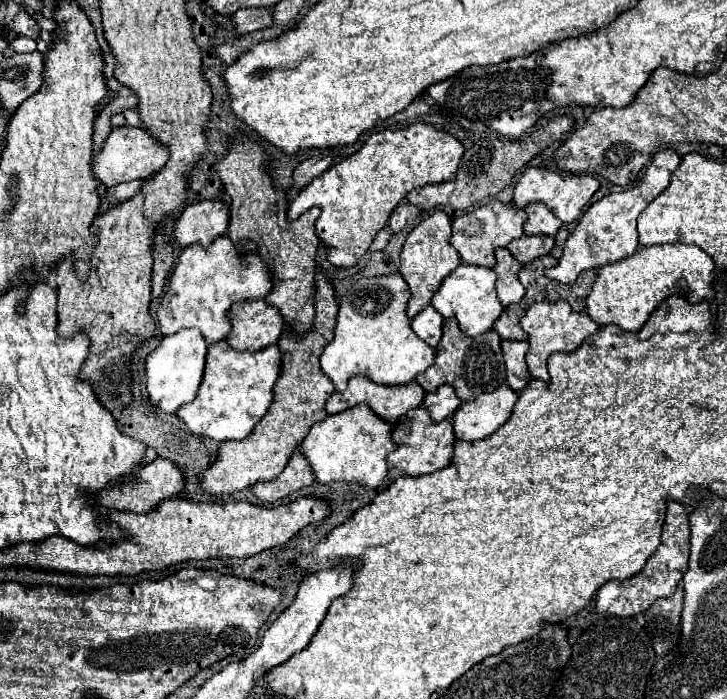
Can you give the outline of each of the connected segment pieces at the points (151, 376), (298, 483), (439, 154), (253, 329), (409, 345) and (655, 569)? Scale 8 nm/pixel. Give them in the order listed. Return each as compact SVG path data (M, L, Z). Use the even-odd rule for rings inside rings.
M184 329L164 337L162 343L146 357L146 391L152 407L164 413L174 413L180 405L190 403L196 397L196 391L202 383L206 363L204 359L206 359L206 343L200 331Z
M294 451L288 465L284 471L272 479L272 481L262 481L252 487L252 493L262 501L262 503L276 503L294 491L308 487L314 483L314 475L308 467L308 461L300 457L300 451Z
M416 123L398 131L374 133L354 155L332 165L322 175L318 175L310 185L304 187L296 195L296 199L288 205L288 219L296 219L298 213L304 213L312 205L318 205L322 213L316 219L316 235L328 247L328 261L334 267L352 267L366 253L374 235L386 225L390 213L406 197L406 193L424 185L452 181L456 175L458 163L462 159L462 153L464 153L464 147L452 135L424 123Z
M264 299L236 303L228 311L232 331L226 341L236 351L258 351L278 343L284 331L284 319L278 309L266 305Z
M398 273L372 279L362 277L342 295L334 339L320 355L322 371L336 391L344 391L348 379L354 375L364 375L388 387L404 385L434 363L434 349L416 337L410 327L410 319L406 317L408 299L410 289Z
M666 501L666 519L662 525L662 537L660 537L660 545L656 553L648 557L642 571L636 573L634 577L626 581L612 581L612 583L602 585L596 595L596 611L612 613L618 617L632 617L640 611L646 611L656 599L670 597L684 575L684 567L688 569L688 557L690 557L688 511L678 501Z

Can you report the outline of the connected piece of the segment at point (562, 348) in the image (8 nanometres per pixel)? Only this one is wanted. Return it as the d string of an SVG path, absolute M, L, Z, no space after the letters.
M558 301L558 303L534 303L526 315L520 319L520 327L528 333L528 355L526 355L526 363L530 369L530 375L542 381L550 381L548 369L546 369L546 359L560 351L560 353L572 353L576 351L588 337L592 337L594 333L600 331L600 325L594 323L586 313L578 313L574 311L566 301Z

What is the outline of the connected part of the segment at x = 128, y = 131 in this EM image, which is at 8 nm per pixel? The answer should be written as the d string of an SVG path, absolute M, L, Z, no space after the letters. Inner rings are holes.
M122 125L122 127L112 127L110 135L106 137L100 153L94 157L92 167L94 175L104 183L106 187L114 187L118 183L134 181L134 179L146 179L154 171L160 169L168 161L168 149L154 141L144 129Z

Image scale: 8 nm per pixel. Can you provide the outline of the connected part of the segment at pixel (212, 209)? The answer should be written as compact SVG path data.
M198 201L198 203L188 205L178 217L174 225L174 241L178 243L180 249L194 245L194 243L208 247L214 241L214 237L226 231L226 227L228 227L228 207L222 201Z

